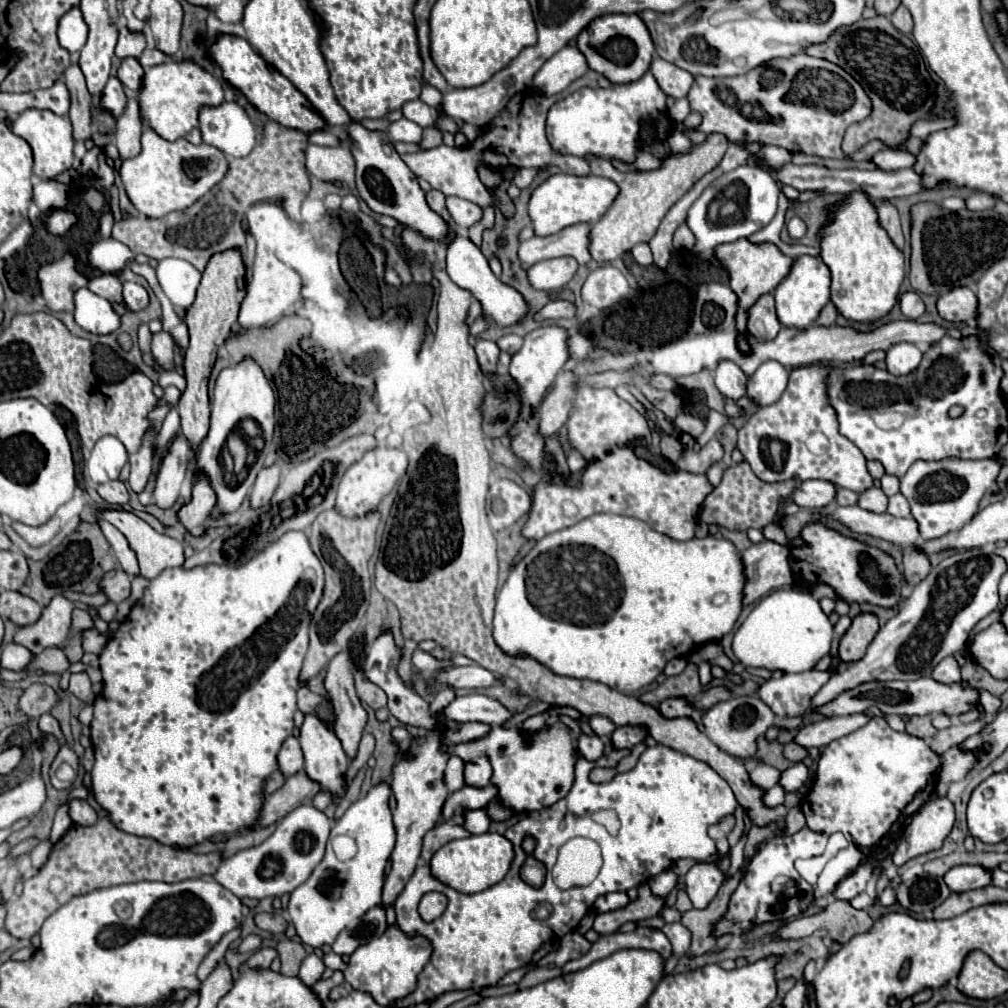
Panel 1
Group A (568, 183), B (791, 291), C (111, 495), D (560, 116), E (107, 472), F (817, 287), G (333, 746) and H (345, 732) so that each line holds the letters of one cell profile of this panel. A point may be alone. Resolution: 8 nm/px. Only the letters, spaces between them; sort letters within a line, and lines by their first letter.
A
B F
C
D
E
G
H

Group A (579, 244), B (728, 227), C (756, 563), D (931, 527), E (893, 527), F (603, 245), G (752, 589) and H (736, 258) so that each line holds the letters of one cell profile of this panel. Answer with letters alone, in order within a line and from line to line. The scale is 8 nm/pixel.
A
B
C G
D
E
F
H

